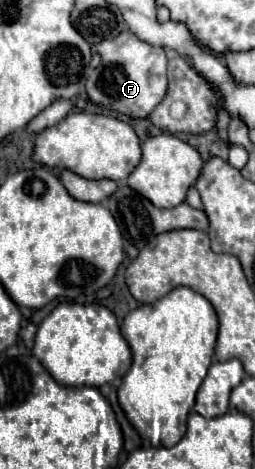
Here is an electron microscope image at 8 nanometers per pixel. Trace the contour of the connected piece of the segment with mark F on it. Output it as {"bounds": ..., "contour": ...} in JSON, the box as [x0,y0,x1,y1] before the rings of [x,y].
{"bounds":[86,31,168,117],"contour":[[[124,31],[120,37],[102,41],[96,47],[102,57],[102,65],[92,69],[86,81],[88,99],[94,103],[104,103],[112,111],[120,111],[128,117],[148,117],[148,113],[166,95],[166,63],[168,57],[162,47],[148,45],[140,41],[134,33]]]}

